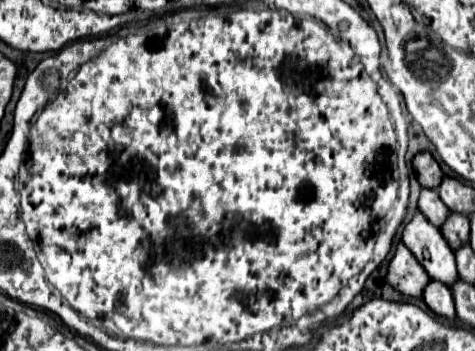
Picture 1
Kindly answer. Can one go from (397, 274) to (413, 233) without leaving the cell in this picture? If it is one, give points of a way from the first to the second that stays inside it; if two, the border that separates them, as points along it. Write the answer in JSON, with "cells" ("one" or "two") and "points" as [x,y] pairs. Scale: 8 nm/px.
{"cells":"two","points":[[402,241],[412,251],[412,255],[416,257],[420,265],[424,267],[431,280]]}

